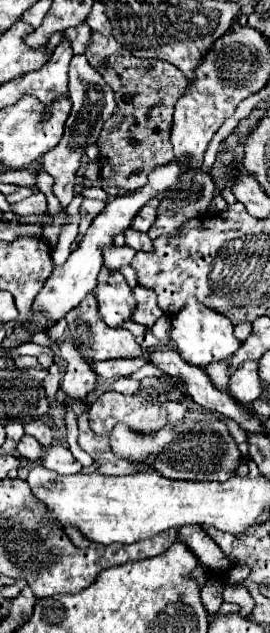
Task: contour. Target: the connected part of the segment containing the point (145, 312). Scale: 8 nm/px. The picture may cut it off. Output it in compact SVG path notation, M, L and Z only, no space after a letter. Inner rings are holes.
M137 285L133 289L133 295L137 299L137 309L133 313L133 321L137 321L137 323L141 323L141 325L145 325L145 327L151 329L153 323L163 315L161 309L159 309L159 305L157 305L155 291L149 289L149 287Z

